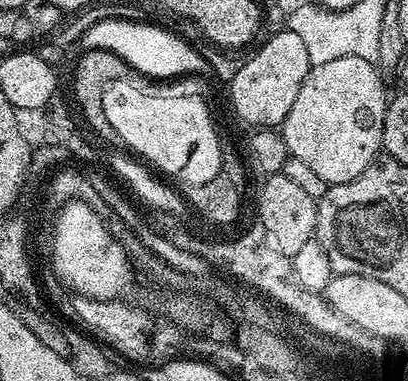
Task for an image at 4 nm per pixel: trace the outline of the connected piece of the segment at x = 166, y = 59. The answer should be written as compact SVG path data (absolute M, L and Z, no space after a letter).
M99 20L92 28L83 32L84 49L100 48L112 51L130 64L136 72L147 78L152 76L187 76L190 72L203 74L207 64L195 48L190 48L179 36L166 32L163 28L154 28L151 24L134 24L131 20Z

